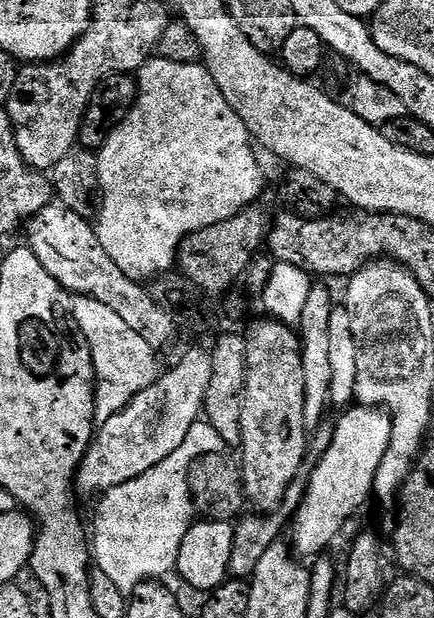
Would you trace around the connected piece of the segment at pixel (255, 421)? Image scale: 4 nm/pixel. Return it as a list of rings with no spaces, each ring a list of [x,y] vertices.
[[[262,317],[245,331],[247,341],[247,380],[243,386],[241,409],[241,470],[243,493],[256,512],[275,513],[283,507],[287,488],[296,482],[299,470],[304,470],[309,446],[309,428],[305,425],[305,369],[303,344],[296,328],[286,327],[276,319]]]

